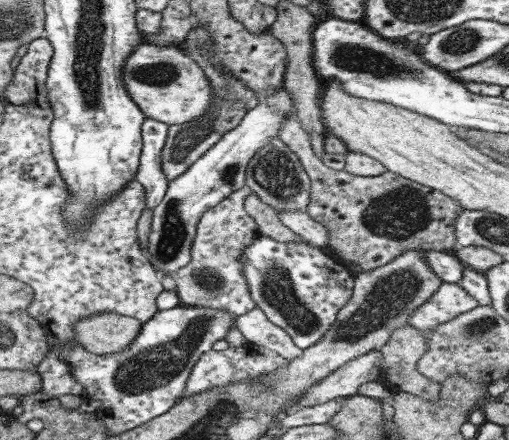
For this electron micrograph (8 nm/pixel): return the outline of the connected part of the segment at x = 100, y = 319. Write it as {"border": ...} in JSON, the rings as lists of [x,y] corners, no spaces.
{"border":[[[114,312],[97,313],[77,321],[77,343],[96,355],[125,351],[141,332],[142,322]]]}

